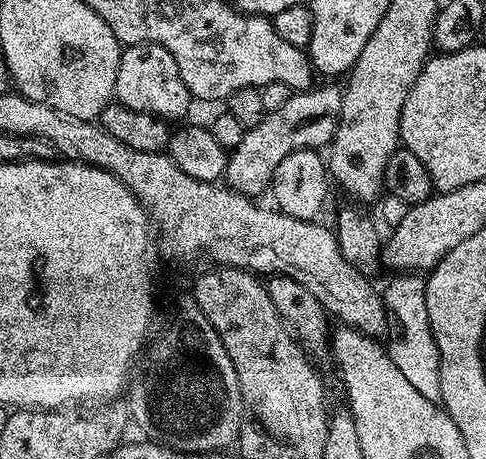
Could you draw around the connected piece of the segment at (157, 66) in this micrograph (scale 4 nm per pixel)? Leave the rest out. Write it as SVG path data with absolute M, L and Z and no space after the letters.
M131 44L123 47L120 66L116 70L116 86L114 100L137 112L147 112L149 116L157 116L159 120L175 122L192 105L192 97L188 86L180 78L180 66L176 66L176 58L164 50L164 46L155 44Z

